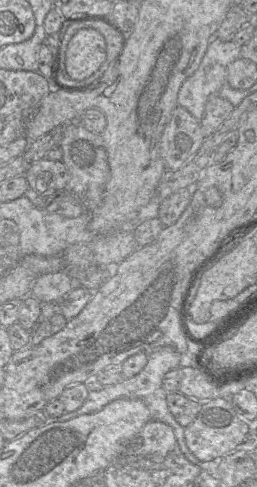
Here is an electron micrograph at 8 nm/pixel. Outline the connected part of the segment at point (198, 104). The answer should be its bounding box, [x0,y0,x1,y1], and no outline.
[177,38,241,121]

